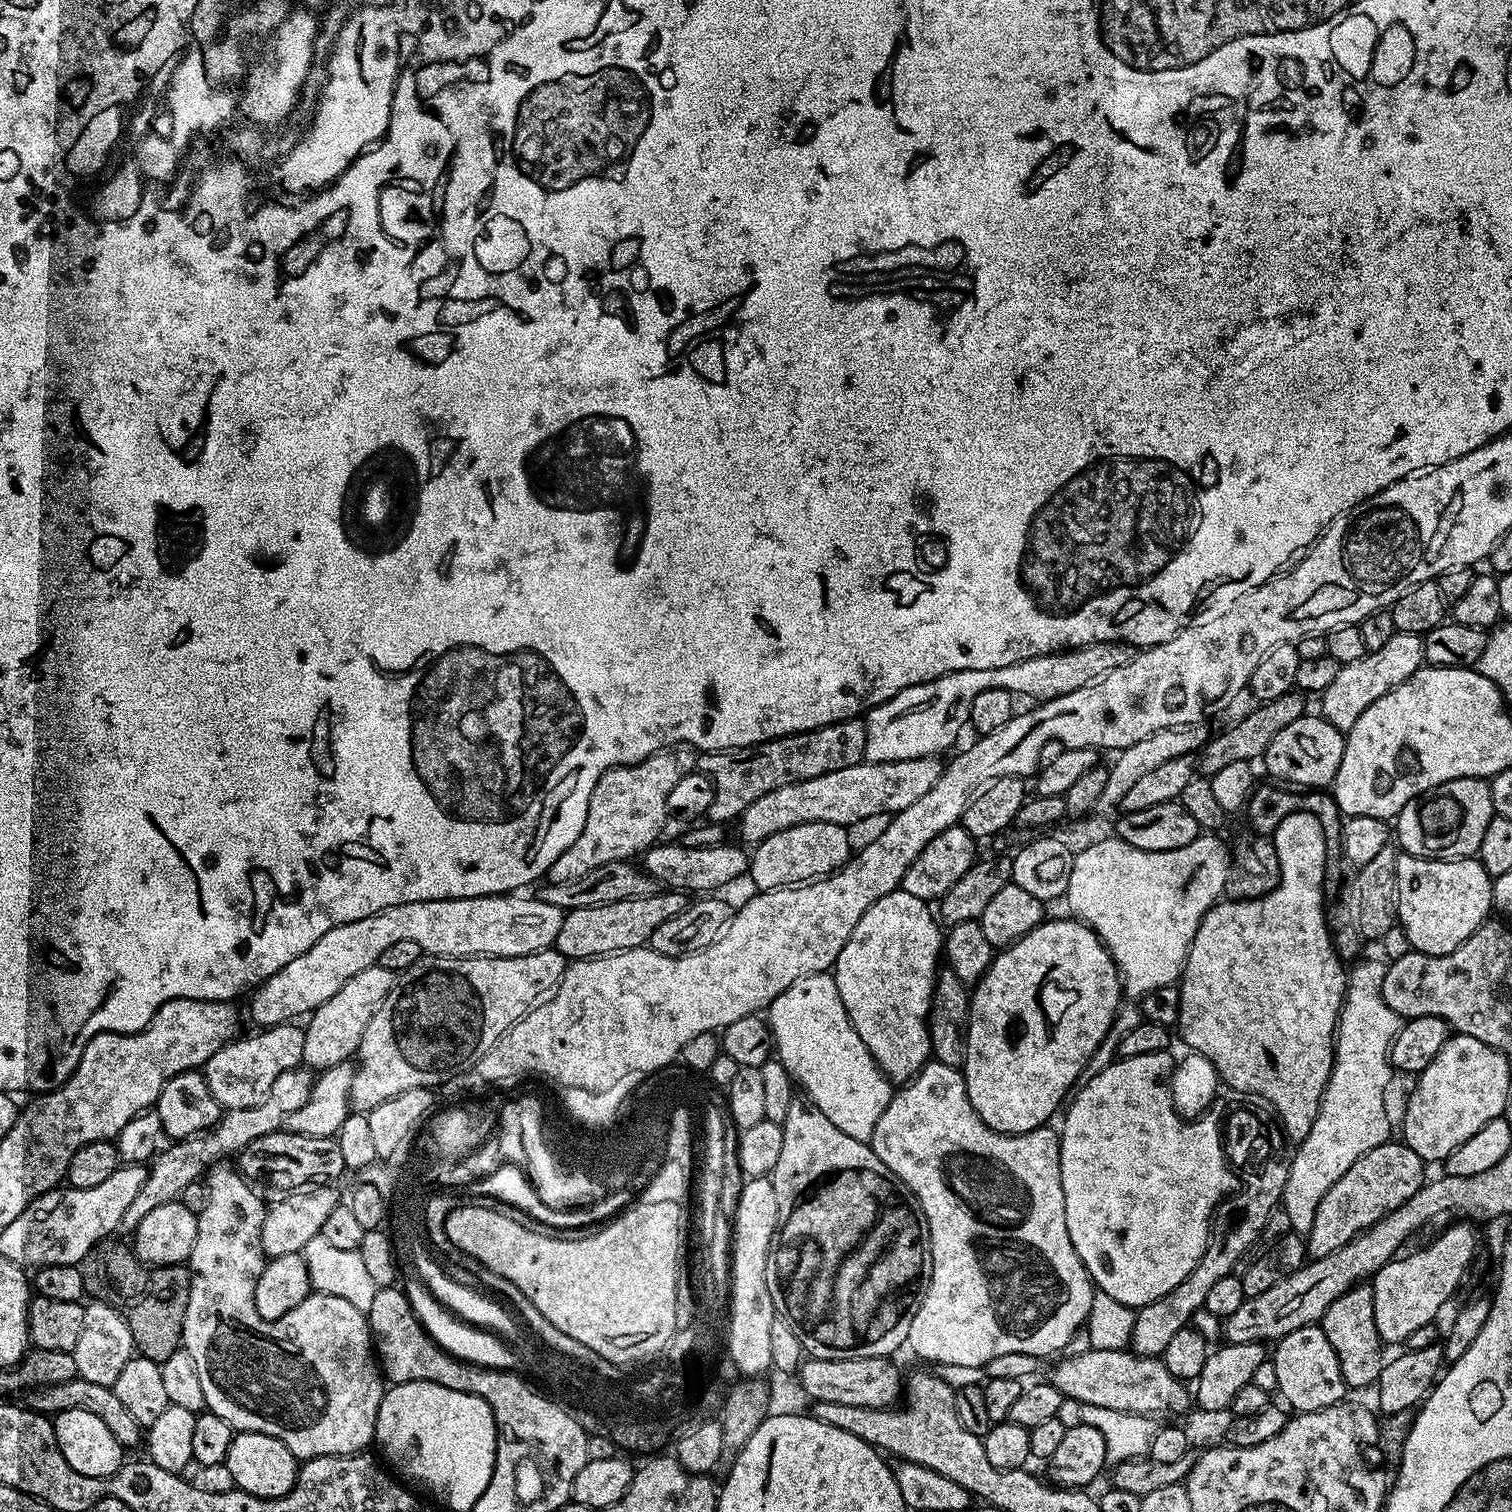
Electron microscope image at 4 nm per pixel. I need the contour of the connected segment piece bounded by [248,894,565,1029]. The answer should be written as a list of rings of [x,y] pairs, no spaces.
[[[501,894],[498,896],[475,896],[474,898],[454,898],[453,900],[427,900],[426,902],[406,902],[402,906],[390,906],[370,914],[370,918],[358,918],[358,922],[346,922],[318,938],[306,954],[298,954],[294,962],[286,962],[270,978],[266,978],[251,993],[248,1016],[261,1029],[274,1028],[278,1024],[295,1021],[295,1016],[307,1017],[326,998],[334,998],[354,974],[366,970],[379,961],[382,950],[387,950],[394,942],[410,940],[429,956],[521,956],[534,954],[543,948],[555,945],[558,930],[562,930],[565,909],[550,906],[538,898],[527,900],[524,894]]]

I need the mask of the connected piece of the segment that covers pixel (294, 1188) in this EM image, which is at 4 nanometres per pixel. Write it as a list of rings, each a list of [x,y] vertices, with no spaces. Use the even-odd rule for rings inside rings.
[[[277,1130],[250,1142],[250,1146],[246,1146],[238,1153],[239,1160],[238,1171],[245,1180],[255,1182],[261,1189],[272,1187],[276,1194],[291,1194],[294,1192],[306,1194],[310,1190],[327,1188],[335,1185],[337,1183],[336,1179],[342,1174],[345,1175],[346,1172],[342,1162],[342,1150],[338,1150],[333,1137],[310,1138],[287,1130]]]

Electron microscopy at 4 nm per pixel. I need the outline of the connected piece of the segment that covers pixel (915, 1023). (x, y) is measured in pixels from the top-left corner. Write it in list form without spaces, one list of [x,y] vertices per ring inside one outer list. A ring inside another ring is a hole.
[[[903,890],[878,898],[878,902],[874,902],[874,906],[870,906],[866,914],[858,918],[858,926],[854,926],[834,965],[838,994],[842,998],[842,1006],[846,1006],[846,1014],[854,1030],[858,1030],[858,1038],[866,1042],[866,1050],[870,1050],[877,1066],[893,1082],[911,1080],[932,1056],[928,1011],[936,974],[942,964],[944,936],[933,909],[931,912],[928,908],[931,908],[929,901],[914,898],[914,894],[906,894]]]

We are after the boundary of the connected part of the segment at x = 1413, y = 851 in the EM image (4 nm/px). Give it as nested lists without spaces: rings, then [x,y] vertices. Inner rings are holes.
[[[1459,776],[1406,802],[1406,806],[1402,806],[1402,810],[1394,817],[1394,840],[1409,856],[1426,856],[1429,860],[1472,858],[1479,853],[1482,834],[1486,834],[1486,826],[1490,826],[1493,815],[1491,783],[1479,776]]]

